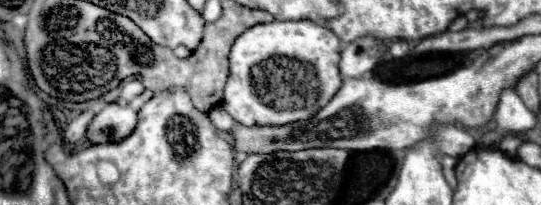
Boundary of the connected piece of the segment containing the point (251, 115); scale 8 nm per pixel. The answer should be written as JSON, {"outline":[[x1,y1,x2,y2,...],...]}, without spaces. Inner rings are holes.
{"outline":[[274,20,270,24,256,24,256,26,248,28,244,34,240,34,236,38,236,42,232,44,232,50,230,50,230,76,228,76,228,82,226,82,226,88,224,88,222,106,236,122,242,122,244,126,254,126,254,124,258,124,258,126,264,126,264,124,278,126,278,124,290,124,290,122,312,118,322,106,326,106,326,102,338,92,338,86,342,84,342,78,338,74,338,58,340,58,340,40,328,28,324,28,322,24,314,24,312,20,286,20,286,22]]}

